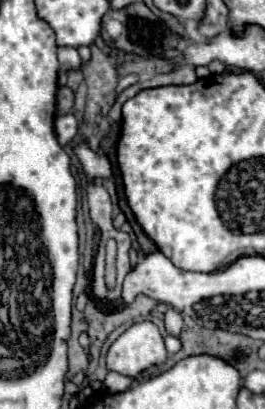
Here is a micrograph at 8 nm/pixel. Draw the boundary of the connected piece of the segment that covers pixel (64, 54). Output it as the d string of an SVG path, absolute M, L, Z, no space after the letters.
M59 48L59 64L61 64L61 72L71 72L71 70L81 70L83 62L81 62L77 50Z

